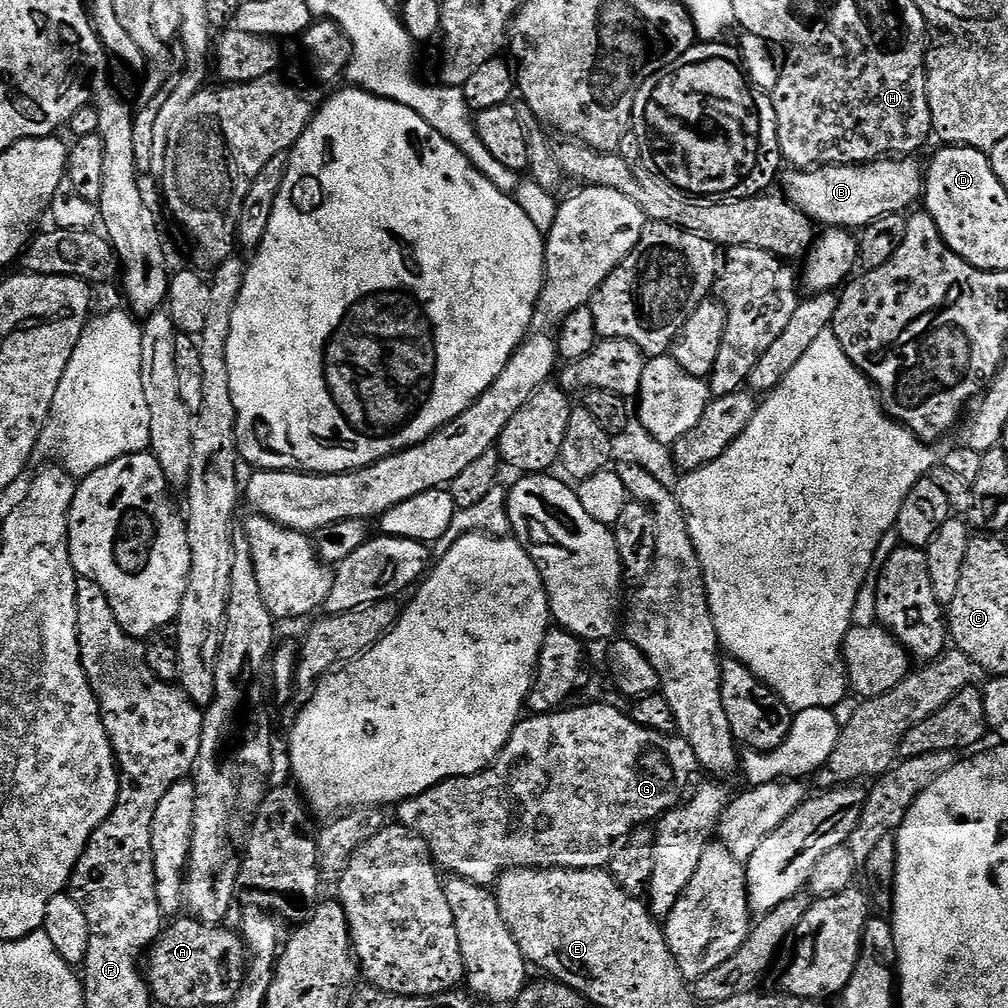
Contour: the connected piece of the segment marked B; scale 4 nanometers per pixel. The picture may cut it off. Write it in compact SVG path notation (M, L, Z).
M881 158L871 164L830 164L811 170L788 170L782 192L817 225L862 230L879 216L907 213L913 207L911 204L921 199L926 172L914 161L912 158Z

